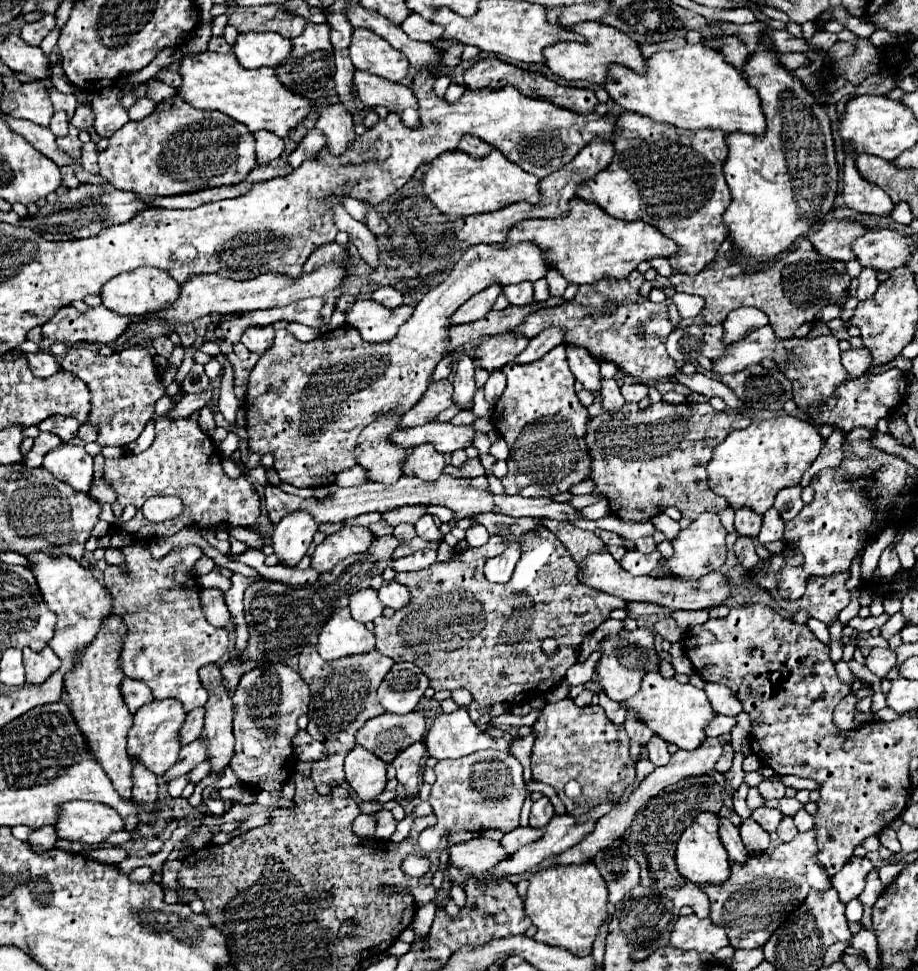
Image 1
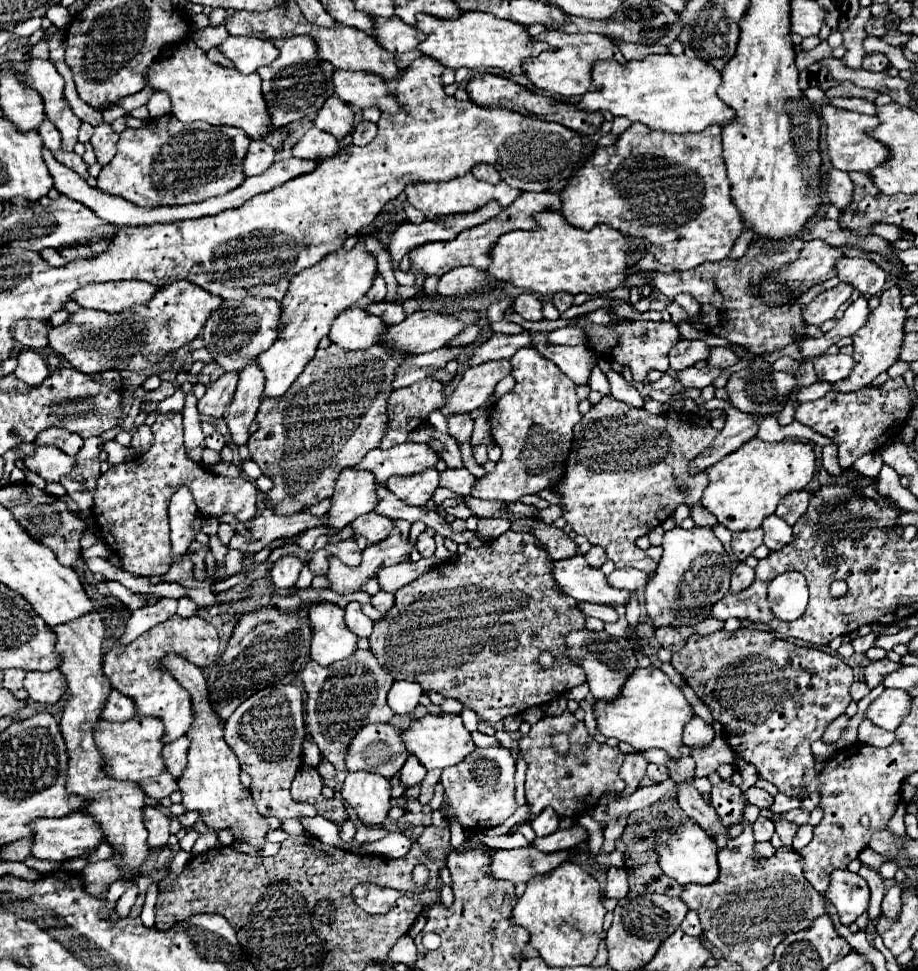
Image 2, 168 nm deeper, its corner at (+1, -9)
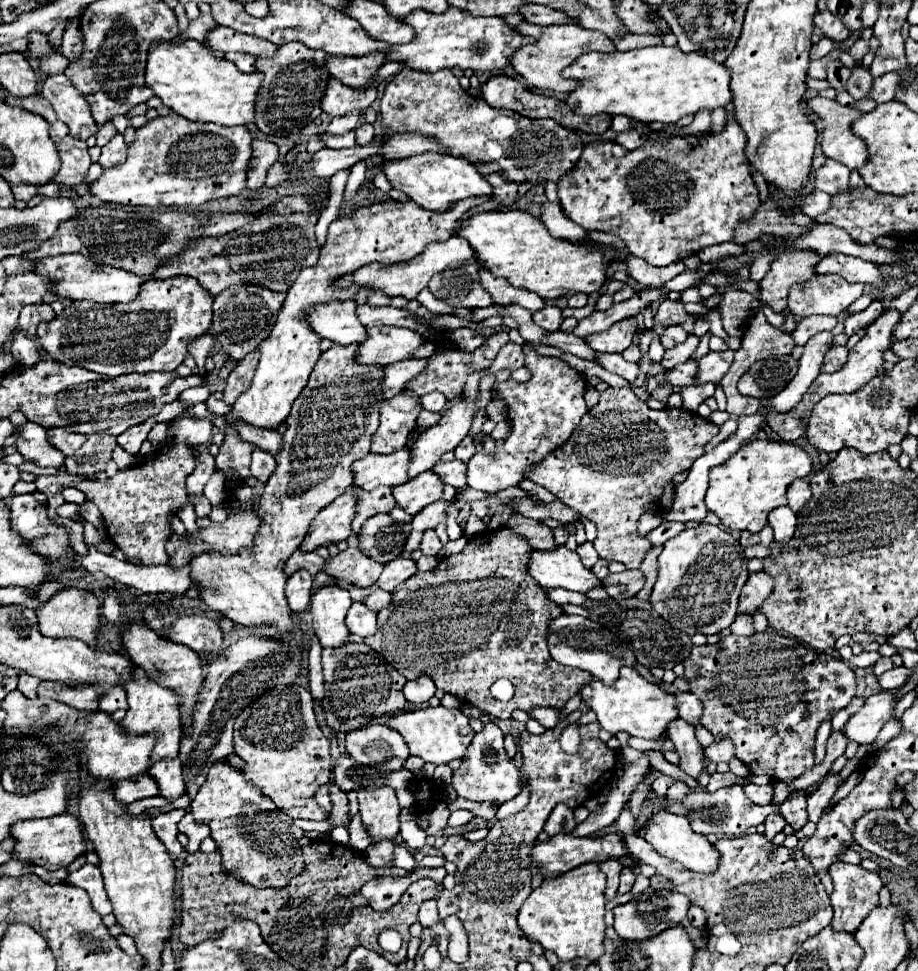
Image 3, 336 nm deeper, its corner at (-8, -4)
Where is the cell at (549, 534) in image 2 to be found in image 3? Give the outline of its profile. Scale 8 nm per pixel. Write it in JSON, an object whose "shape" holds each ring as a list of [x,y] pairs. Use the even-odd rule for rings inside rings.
{"shape":[[[512,514],[512,518],[506,522],[506,526],[514,528],[518,534],[526,536],[534,550],[554,550],[556,548],[552,528],[548,528],[546,524],[542,524],[538,520],[524,518],[520,514]]]}

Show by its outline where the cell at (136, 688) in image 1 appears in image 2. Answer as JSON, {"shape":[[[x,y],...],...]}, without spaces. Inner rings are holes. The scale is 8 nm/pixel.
{"shape":[[[113,689],[99,717],[105,721],[127,721],[135,717],[135,703],[131,703],[131,699]]]}

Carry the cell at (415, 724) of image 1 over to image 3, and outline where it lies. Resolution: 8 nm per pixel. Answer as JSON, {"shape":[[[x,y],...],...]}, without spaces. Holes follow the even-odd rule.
{"shape":[[[380,724],[346,734],[346,752],[364,766],[384,766],[386,770],[400,770],[410,756],[404,738]]]}

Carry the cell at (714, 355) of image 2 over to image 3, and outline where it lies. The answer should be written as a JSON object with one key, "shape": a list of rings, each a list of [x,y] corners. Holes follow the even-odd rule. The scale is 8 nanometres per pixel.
{"shape":[[[732,350],[708,352],[704,358],[698,360],[698,382],[696,384],[720,382],[724,378],[724,374],[730,370],[732,358],[734,358]]]}

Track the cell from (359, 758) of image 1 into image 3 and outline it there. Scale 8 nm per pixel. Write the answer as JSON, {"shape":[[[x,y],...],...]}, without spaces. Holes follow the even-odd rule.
{"shape":[[[390,786],[360,790],[358,802],[360,802],[360,818],[368,834],[372,834],[376,840],[384,838],[392,840],[398,834],[400,806],[396,800],[396,792]]]}

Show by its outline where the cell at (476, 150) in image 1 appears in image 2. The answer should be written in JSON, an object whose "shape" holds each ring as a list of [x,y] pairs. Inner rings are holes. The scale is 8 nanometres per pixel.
{"shape":[[[475,165],[475,167],[471,169],[471,173],[473,173],[477,179],[487,181],[487,183],[499,183],[499,181],[501,181],[499,173],[497,173],[495,167],[491,167],[491,165]]]}

